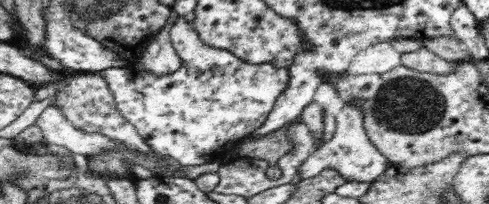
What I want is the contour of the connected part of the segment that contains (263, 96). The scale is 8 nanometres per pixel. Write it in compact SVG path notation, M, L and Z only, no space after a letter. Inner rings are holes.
M178 17L173 22L169 35L182 61L182 68L176 72L156 76L150 72L134 71L134 68L107 68L98 73L108 83L121 116L134 126L154 154L170 157L185 167L220 161L226 152L264 124L274 102L288 88L288 69L270 63L250 64L226 49L212 49L200 40L198 31L185 17Z

